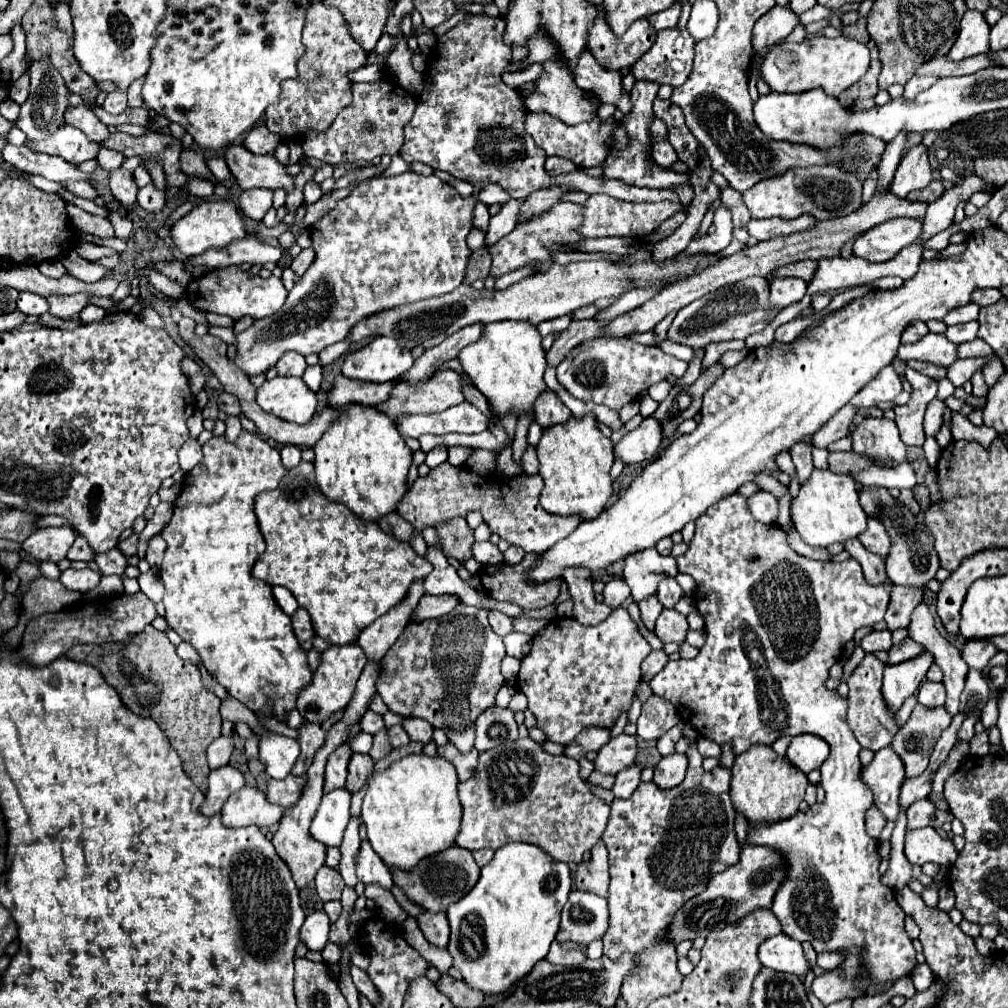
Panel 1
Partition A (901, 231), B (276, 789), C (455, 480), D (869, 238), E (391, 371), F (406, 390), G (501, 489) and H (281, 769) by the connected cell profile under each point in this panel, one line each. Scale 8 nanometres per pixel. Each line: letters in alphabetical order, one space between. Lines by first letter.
A D
B
C G
E
F
H

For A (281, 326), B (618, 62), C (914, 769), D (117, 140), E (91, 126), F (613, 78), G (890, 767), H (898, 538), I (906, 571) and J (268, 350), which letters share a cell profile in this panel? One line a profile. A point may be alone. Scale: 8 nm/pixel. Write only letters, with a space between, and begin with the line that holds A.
A J
B
C
D
E
F
G
H I

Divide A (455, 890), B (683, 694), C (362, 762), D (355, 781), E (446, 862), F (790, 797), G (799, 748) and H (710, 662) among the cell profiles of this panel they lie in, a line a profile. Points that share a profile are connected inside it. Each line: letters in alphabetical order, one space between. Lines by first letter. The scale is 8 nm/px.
A E
B H
C D
F
G

